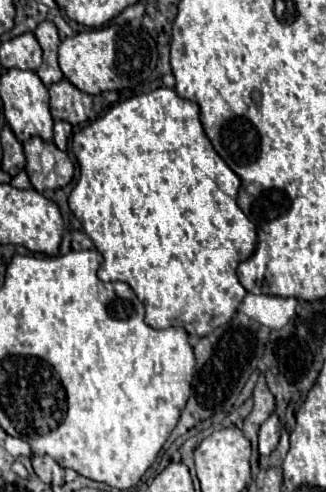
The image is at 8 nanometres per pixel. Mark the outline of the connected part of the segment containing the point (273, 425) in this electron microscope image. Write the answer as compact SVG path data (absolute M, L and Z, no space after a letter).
M272 414L260 426L260 432L258 432L258 452L260 452L260 456L268 456L278 446L278 440L280 440L280 422L278 422L278 416Z

